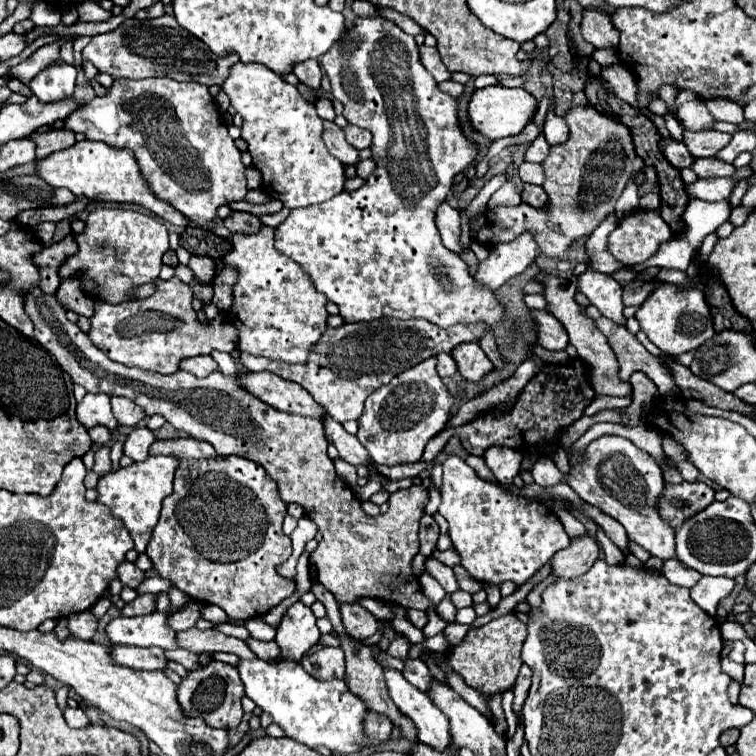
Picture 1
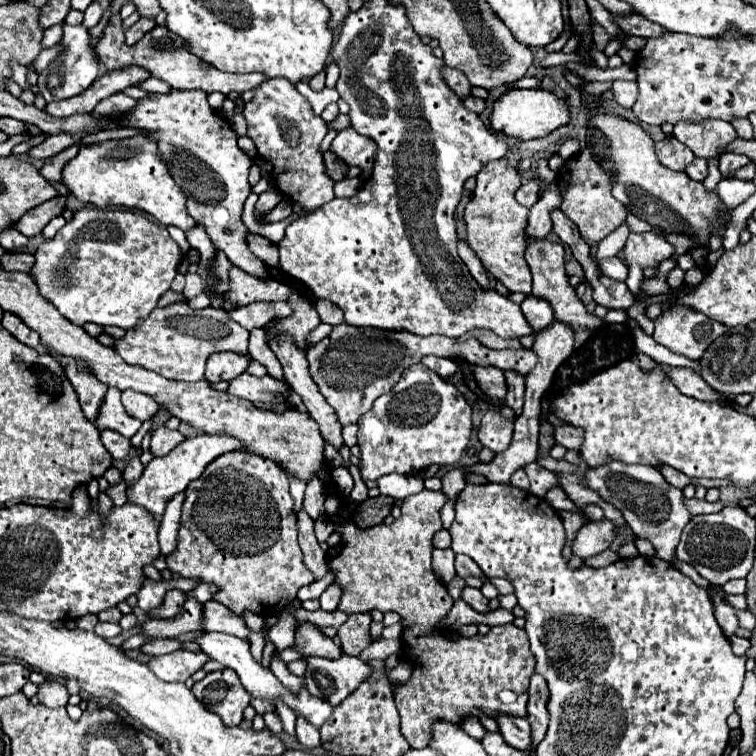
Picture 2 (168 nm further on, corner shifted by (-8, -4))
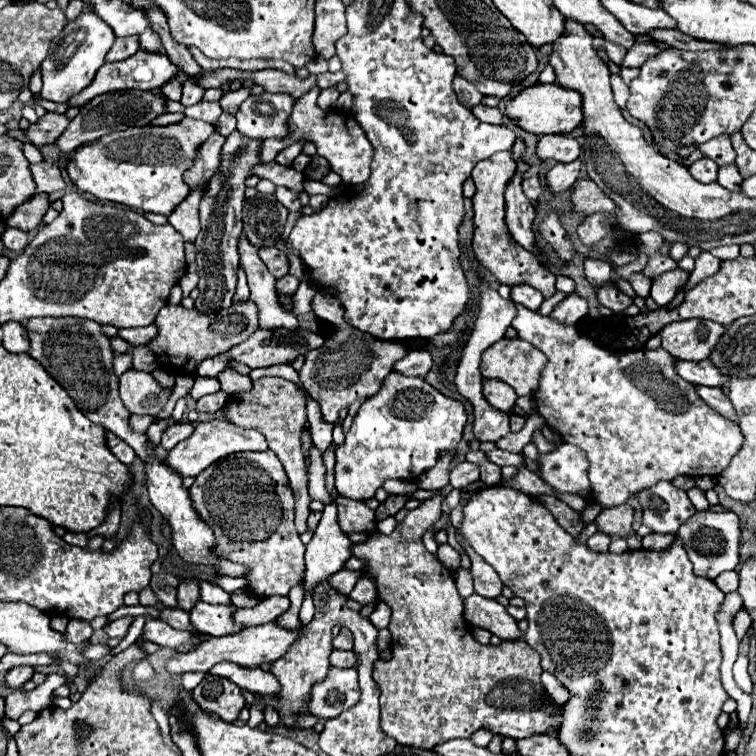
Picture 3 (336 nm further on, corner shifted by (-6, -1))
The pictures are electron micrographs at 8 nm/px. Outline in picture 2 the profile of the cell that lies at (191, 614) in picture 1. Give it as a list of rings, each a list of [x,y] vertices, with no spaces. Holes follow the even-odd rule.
[[[207,601],[203,605],[203,629],[205,631],[223,631],[229,635],[237,635],[241,639],[249,637],[249,629],[241,617],[231,613],[227,607],[223,607],[217,601]]]

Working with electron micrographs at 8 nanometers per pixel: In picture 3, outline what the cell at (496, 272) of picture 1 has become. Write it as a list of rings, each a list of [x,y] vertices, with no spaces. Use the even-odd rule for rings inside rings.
[[[581,158],[573,160],[569,164],[555,164],[549,170],[549,174],[547,174],[549,190],[553,190],[553,192],[565,192],[565,190],[569,190],[575,184],[579,172],[581,172],[581,164],[583,164]]]

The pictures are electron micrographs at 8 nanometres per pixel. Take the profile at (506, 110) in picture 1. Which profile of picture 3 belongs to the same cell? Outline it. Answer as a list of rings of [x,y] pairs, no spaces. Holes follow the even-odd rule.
[[[535,84],[535,86],[523,88],[521,94],[509,102],[507,116],[513,118],[521,130],[537,136],[569,134],[583,124],[581,96],[569,88],[563,88],[561,84]]]

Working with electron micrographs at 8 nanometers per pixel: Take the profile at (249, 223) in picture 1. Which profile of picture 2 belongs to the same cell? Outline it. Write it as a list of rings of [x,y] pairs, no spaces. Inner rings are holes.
[[[249,233],[247,235],[247,245],[253,251],[253,255],[257,255],[263,263],[267,263],[271,267],[277,267],[279,251],[277,251],[275,243],[271,243],[269,239],[265,239],[265,237],[257,235],[257,233]]]

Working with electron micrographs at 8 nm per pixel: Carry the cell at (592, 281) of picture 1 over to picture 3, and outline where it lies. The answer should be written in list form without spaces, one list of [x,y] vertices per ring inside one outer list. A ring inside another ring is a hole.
[[[677,360],[675,368],[677,368],[679,376],[685,378],[687,382],[691,382],[691,384],[723,388],[725,382],[727,382],[727,376],[721,374],[721,370],[711,360],[701,360],[701,362]]]

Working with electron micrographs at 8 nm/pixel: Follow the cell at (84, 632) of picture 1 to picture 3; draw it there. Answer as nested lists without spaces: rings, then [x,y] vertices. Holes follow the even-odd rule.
[[[125,616],[125,618],[113,620],[113,622],[107,624],[103,630],[105,630],[105,634],[107,634],[109,638],[123,638],[123,636],[127,636],[131,622],[133,622],[133,616]]]

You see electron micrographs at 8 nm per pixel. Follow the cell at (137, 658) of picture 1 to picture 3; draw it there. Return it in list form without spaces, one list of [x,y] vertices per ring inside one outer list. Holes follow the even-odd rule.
[[[277,622],[271,624],[261,624],[259,628],[247,628],[239,634],[233,636],[223,636],[223,638],[209,638],[205,642],[201,642],[195,650],[185,652],[185,654],[175,654],[175,658],[171,658],[167,662],[167,670],[171,674],[185,674],[185,672],[209,672],[217,662],[229,660],[235,662],[239,666],[247,666],[247,668],[257,668],[261,664],[271,664],[277,658],[281,658],[283,654],[287,654],[287,648],[291,648],[291,644],[303,634],[303,628],[299,630],[287,630],[283,626],[279,626]]]

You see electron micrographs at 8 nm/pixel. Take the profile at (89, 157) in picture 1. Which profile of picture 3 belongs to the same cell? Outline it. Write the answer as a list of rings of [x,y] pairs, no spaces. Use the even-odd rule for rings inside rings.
[[[183,118],[169,126],[143,126],[111,132],[99,142],[85,144],[75,150],[67,162],[71,182],[103,202],[117,202],[139,212],[155,212],[169,216],[191,192],[183,182],[183,172],[195,160],[195,148],[211,136],[215,128],[203,120]]]

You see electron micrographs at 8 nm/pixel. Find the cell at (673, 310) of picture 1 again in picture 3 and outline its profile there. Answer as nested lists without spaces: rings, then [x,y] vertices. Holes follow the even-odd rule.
[[[681,320],[671,322],[661,330],[663,348],[677,360],[707,360],[715,350],[725,328],[709,320]]]

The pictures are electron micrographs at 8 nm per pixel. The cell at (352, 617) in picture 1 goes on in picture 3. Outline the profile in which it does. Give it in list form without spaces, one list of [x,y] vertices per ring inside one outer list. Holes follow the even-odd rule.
[[[341,628],[339,636],[333,638],[333,648],[335,650],[353,650],[353,634],[347,628]]]

